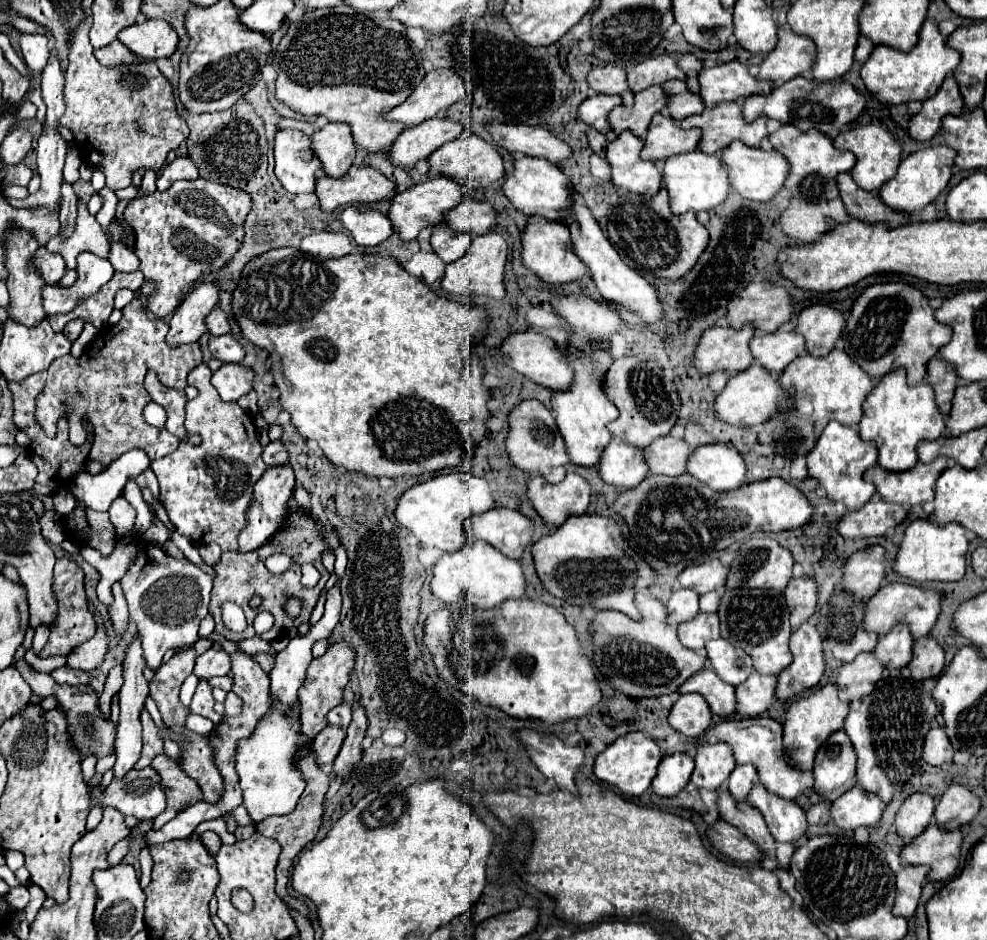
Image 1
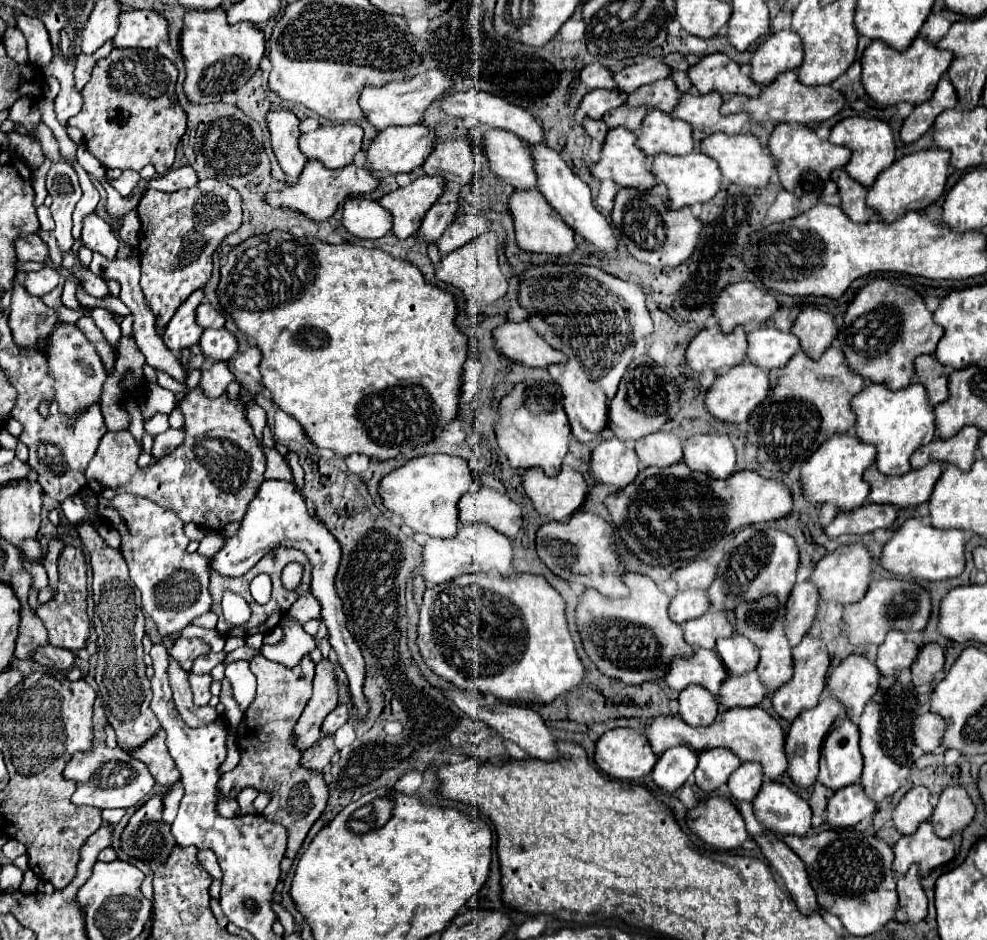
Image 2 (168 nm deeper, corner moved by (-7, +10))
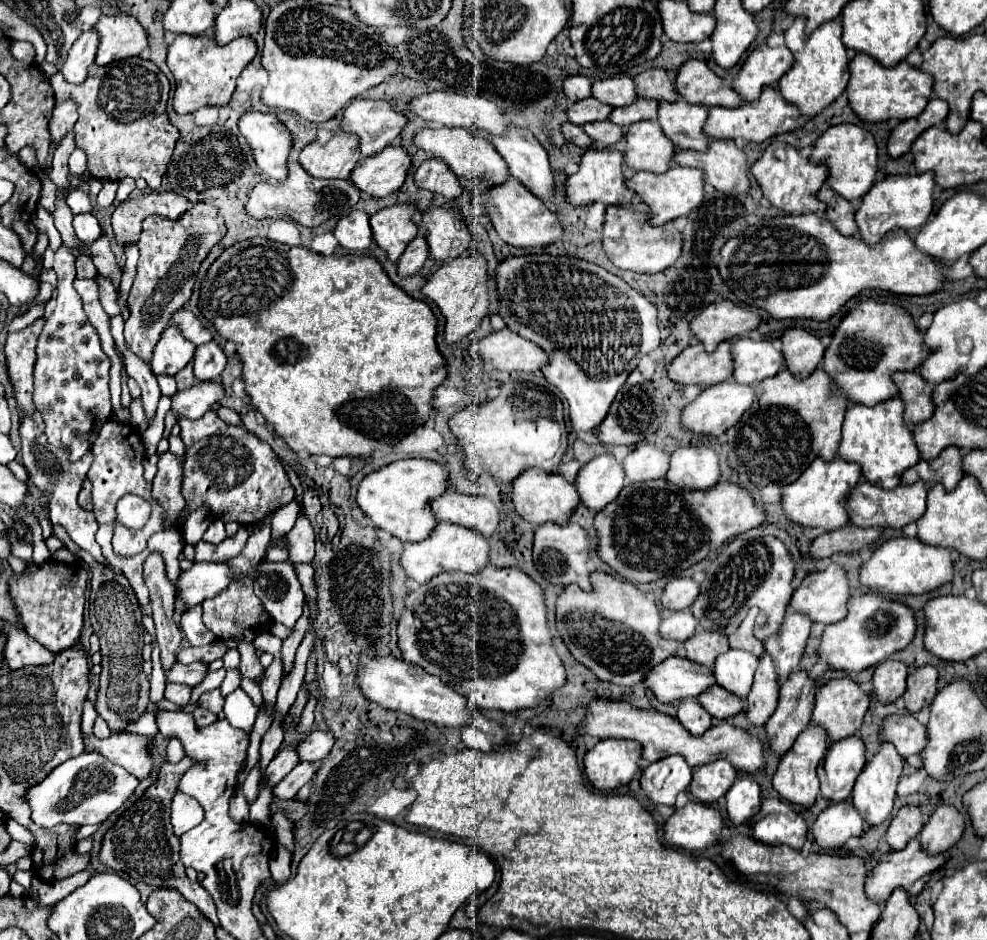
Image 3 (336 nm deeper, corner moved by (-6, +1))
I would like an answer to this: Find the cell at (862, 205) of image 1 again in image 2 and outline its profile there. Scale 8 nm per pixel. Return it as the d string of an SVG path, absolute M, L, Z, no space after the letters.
M836 169L832 173L834 183L838 185L838 195L842 199L840 209L854 221L854 223L868 223L878 219L872 209L866 207L866 189L852 181L844 169Z

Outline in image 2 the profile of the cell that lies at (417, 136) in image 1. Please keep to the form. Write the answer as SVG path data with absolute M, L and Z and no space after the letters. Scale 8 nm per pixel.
M422 123L388 127L376 135L366 151L366 167L382 173L410 173L432 153L434 131Z

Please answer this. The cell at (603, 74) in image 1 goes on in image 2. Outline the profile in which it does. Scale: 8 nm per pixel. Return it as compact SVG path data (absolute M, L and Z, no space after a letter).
M590 63L580 71L580 81L586 85L590 91L594 89L614 89L614 79L612 73L602 67L600 63Z

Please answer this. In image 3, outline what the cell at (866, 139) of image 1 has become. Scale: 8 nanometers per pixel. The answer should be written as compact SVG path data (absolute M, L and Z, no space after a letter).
M839 124L823 132L821 138L815 142L811 160L823 162L825 166L829 166L829 178L827 178L829 186L847 200L863 198L875 184L875 176L879 172L877 142L869 130L855 124Z

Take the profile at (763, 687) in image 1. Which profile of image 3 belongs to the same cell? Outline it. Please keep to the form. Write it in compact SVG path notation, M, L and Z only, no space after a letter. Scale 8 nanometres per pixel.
M713 684L709 690L705 690L705 694L701 694L697 698L697 702L715 718L725 720L731 718L735 714L739 714L745 708L745 700L735 696L733 692L727 692L725 688L721 688L719 684Z

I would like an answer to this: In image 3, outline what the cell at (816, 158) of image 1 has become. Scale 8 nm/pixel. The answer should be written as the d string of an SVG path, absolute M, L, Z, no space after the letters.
M785 144L785 150L787 150L787 158L781 162L773 156L773 146L769 146L751 168L751 174L759 182L765 198L773 206L777 206L779 210L783 210L787 214L807 214L807 212L825 210L827 206L825 206L825 202L817 200L817 192L829 176L827 166L825 164L813 164L807 156L801 156L799 150L789 146L789 144Z

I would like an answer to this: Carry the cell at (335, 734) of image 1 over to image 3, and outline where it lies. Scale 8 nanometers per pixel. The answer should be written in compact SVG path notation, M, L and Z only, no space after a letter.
M299 762L299 766L273 788L273 794L277 798L285 798L285 800L293 798L317 774L317 770L319 768L315 766L315 762Z

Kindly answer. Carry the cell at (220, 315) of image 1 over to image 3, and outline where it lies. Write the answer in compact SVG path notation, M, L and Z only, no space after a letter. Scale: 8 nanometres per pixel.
M179 310L173 314L173 320L171 320L181 332L183 336L193 342L195 346L199 344L205 344L211 340L211 330L189 310Z

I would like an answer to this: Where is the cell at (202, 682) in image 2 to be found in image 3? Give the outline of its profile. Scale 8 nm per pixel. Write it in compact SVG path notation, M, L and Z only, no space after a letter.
M169 684L165 686L165 698L179 704L179 706L187 706L189 700L191 700L191 686L185 686L185 684Z

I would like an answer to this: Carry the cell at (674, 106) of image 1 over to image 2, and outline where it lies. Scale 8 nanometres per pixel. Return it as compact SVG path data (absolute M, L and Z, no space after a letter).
M668 77L668 79L660 79L656 83L650 83L642 89L636 89L634 93L630 93L626 105L628 107L646 107L646 109L656 107L664 113L672 113L678 99L680 99L680 93L676 91L674 81L670 81L670 77Z

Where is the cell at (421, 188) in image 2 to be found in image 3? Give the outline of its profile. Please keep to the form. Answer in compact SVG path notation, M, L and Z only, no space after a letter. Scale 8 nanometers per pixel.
M397 202L393 206L387 206L383 210L379 210L377 214L371 216L371 228L373 228L373 240L387 252L389 260L397 260L405 246L417 236L417 222L413 222L413 218L417 218L419 208L415 202Z

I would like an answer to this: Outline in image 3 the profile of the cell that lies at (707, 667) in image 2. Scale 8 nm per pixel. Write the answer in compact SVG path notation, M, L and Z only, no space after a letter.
M681 656L667 658L659 666L655 666L645 676L645 680L659 702L697 698L715 684L715 676L709 668L689 662Z

